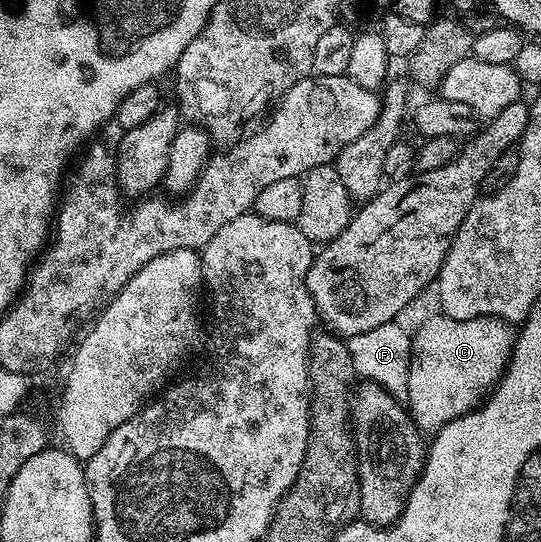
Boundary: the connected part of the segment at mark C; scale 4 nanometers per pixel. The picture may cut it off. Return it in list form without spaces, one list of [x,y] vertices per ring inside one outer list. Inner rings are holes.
[[[442,316],[439,319],[435,326],[422,326],[412,334],[410,371],[405,397],[408,399],[408,413],[413,418],[414,425],[422,432],[436,432],[444,424],[469,414],[489,395],[506,370],[516,337],[515,331],[501,318],[452,320]]]

